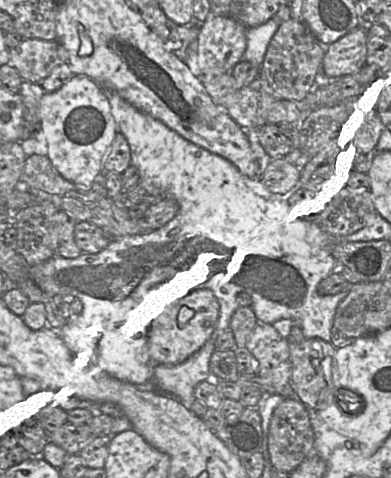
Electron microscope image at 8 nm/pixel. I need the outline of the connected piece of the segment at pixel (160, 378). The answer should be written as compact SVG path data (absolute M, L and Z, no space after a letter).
M215 329L208 340L184 361L177 364L153 362L153 382L157 388L180 401L193 402L194 388L210 375L209 361L221 330Z

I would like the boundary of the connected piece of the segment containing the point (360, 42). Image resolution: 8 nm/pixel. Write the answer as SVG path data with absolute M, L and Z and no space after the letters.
M356 28L330 45L323 45L322 78L335 79L359 72L367 61L367 33Z

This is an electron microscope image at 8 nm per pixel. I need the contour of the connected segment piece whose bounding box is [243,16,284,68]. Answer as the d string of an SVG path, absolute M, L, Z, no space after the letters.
M274 16L264 24L248 28L246 32L247 46L243 58L261 68L269 43L282 22L284 21L280 21L277 16Z

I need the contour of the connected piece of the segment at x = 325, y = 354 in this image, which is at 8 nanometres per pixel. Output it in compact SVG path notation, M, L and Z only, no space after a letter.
M319 338L304 339L301 342L288 341L291 362L290 386L295 396L308 408L315 406L324 394L324 388L332 382L333 367L336 365L335 349L331 342Z

